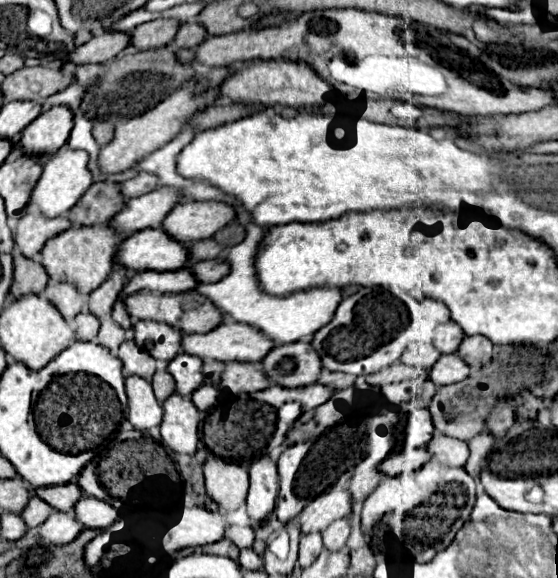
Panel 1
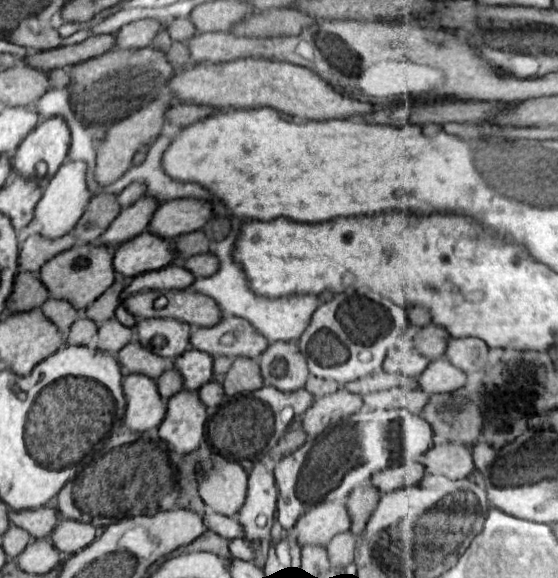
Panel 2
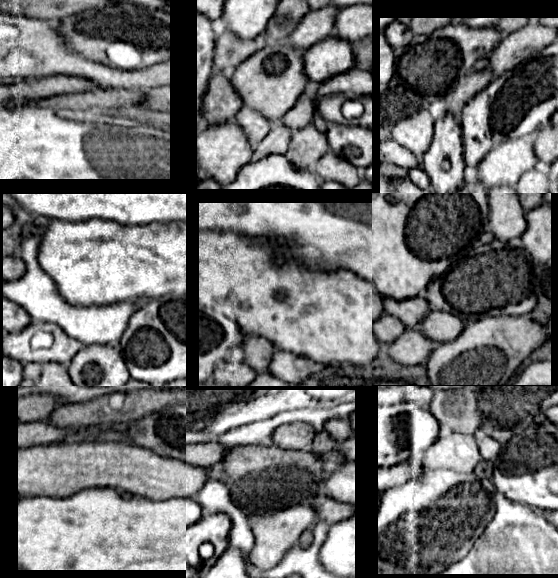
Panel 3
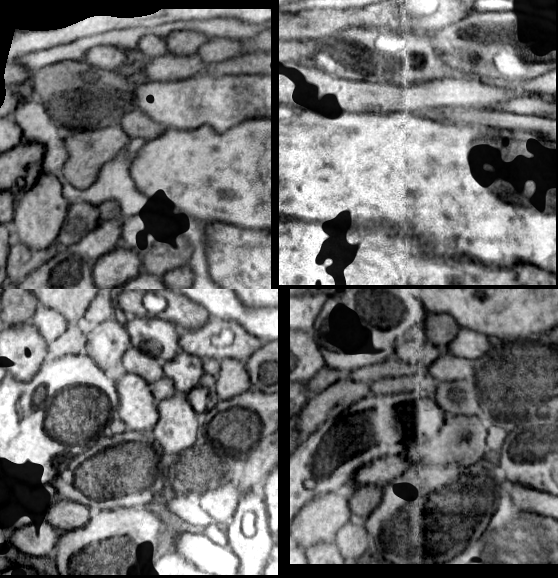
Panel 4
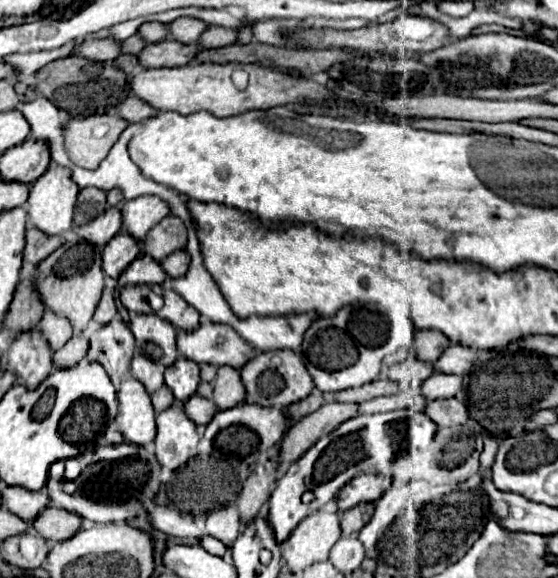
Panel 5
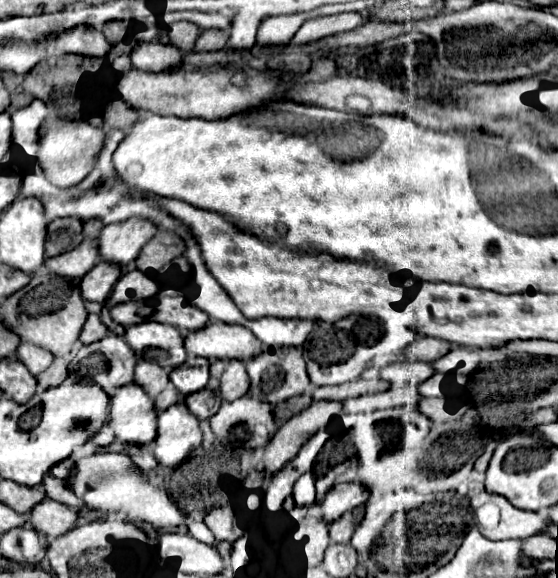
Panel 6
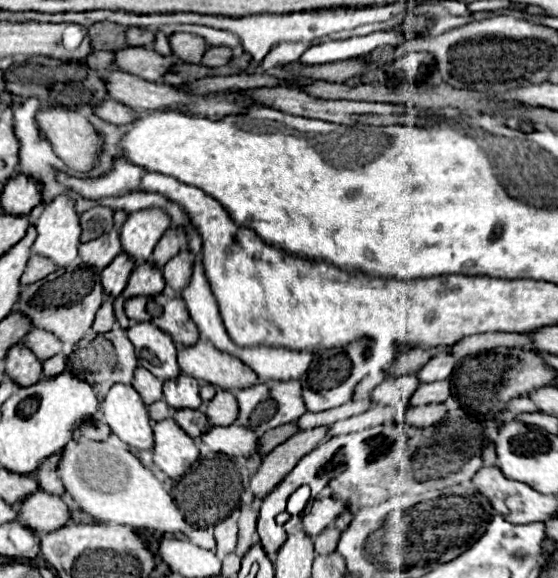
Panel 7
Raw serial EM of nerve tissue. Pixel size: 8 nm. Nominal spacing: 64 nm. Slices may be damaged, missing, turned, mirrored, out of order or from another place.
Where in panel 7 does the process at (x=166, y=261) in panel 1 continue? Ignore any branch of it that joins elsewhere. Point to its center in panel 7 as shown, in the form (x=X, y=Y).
(x=116, y=275)

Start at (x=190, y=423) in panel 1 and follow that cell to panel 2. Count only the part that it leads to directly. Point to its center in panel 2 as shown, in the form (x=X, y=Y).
(x=184, y=428)

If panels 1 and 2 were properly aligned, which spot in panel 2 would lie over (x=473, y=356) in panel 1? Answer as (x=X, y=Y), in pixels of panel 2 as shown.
(x=467, y=359)

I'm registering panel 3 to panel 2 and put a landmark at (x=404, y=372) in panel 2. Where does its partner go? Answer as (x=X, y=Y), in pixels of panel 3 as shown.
(x=234, y=381)

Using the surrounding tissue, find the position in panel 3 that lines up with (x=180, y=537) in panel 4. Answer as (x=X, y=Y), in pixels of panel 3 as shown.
(x=546, y=348)

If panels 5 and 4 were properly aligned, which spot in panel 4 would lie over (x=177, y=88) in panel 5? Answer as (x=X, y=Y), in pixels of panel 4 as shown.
(x=171, y=103)

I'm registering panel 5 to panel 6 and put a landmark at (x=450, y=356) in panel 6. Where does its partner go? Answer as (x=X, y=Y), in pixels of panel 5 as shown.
(x=443, y=357)

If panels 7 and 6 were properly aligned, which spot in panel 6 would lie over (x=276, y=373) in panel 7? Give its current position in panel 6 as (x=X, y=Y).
(x=282, y=344)

